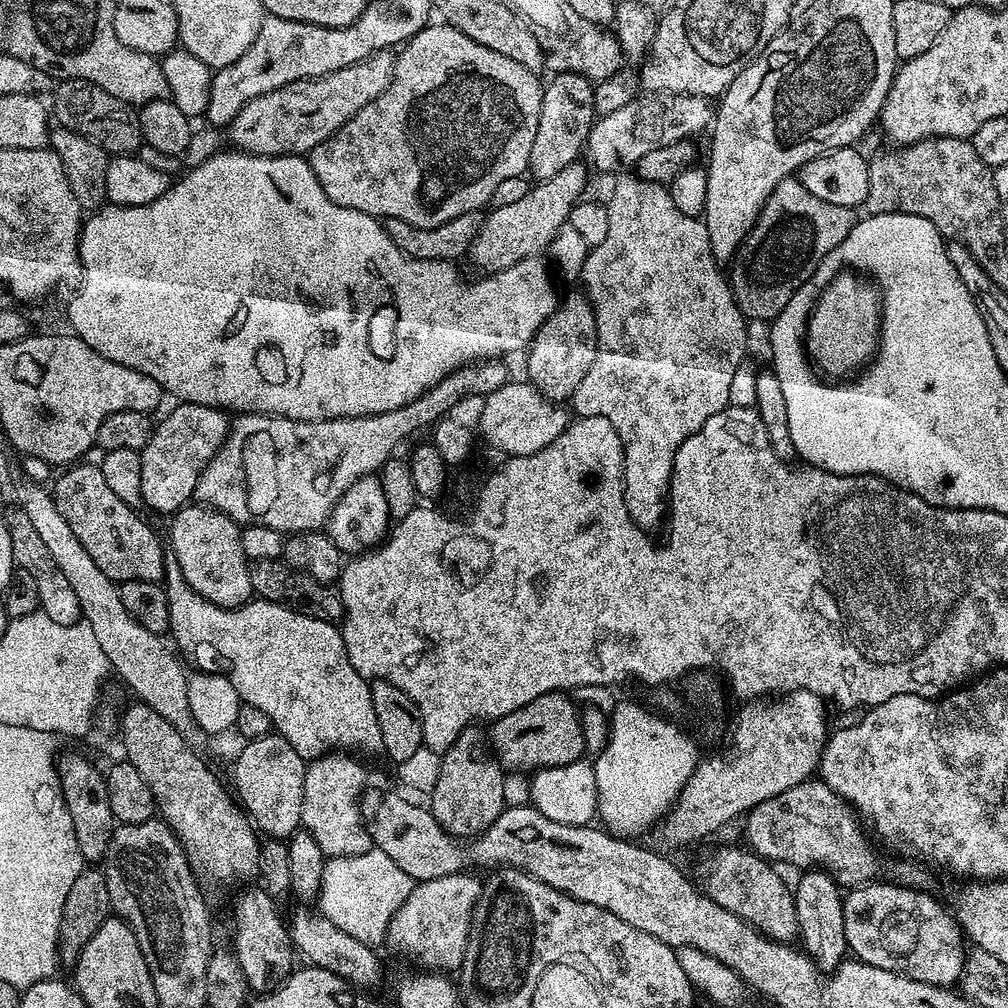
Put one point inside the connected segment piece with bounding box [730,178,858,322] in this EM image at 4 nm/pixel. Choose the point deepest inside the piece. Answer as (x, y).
(795, 231)

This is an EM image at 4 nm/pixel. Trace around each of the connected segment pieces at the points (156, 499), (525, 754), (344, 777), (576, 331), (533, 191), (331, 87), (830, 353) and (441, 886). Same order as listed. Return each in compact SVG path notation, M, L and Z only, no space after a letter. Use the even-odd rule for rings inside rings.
M201 404L175 405L177 408L152 429L150 442L140 452L142 462L142 500L156 512L175 514L195 497L196 487L209 463L224 445L230 420L219 408Z
M567 691L542 694L526 706L491 721L490 748L505 769L533 774L542 768L562 767L585 755L581 709Z
M333 750L311 761L304 769L300 822L328 858L350 858L374 848L372 835L368 833L364 815L360 812L360 798L370 784L368 772L363 762L352 756L355 755L344 750Z
M583 291L572 292L556 305L554 314L536 332L536 338L527 349L527 379L541 396L553 402L571 401L578 390L578 382L586 378L596 357L596 319L594 310Z
M583 163L571 164L566 166L566 170L558 170L554 178L529 187L526 198L521 198L519 202L492 208L490 214L485 215L478 238L469 248L468 258L480 268L479 271L491 274L539 255L539 251L542 248L547 249L560 229L565 227L572 207L579 204L585 195L584 187L588 184L587 171L589 172L589 169Z
M391 51L375 52L362 62L354 62L342 70L334 70L312 80L293 84L262 94L238 112L227 125L228 140L233 149L252 152L256 156L304 156L310 154L326 138L333 136L345 122L378 94L387 90L392 80L394 56Z
M852 270L841 272L822 289L808 317L806 351L809 361L828 378L848 378L859 373L876 355L881 311L882 296L875 283Z
M463 871L419 881L390 918L387 943L392 943L402 955L417 960L421 969L455 973L464 963L474 909L482 899L481 877L468 875L467 871Z

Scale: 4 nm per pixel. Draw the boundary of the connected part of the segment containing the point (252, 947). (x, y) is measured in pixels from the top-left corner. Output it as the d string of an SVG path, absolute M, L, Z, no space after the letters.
M257 886L253 892L244 892L236 900L236 909L232 916L236 919L236 945L234 951L238 958L242 970L246 974L246 982L253 993L263 994L272 992L280 987L294 971L294 965L298 960L297 953L292 947L292 934L289 925L280 917L277 901L267 895L263 887Z

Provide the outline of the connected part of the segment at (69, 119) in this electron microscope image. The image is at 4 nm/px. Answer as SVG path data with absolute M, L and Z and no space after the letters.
M61 79L55 85L54 97L56 96L56 112L54 108L54 116L58 119L59 127L69 128L75 132L80 132L83 136L91 136L93 140L104 145L112 156L130 156L136 154L141 145L144 144L144 135L140 129L140 118L137 109L133 105L122 102L118 98L114 98L110 94L106 94L106 90L102 90L98 86L94 86L85 80L65 80Z

